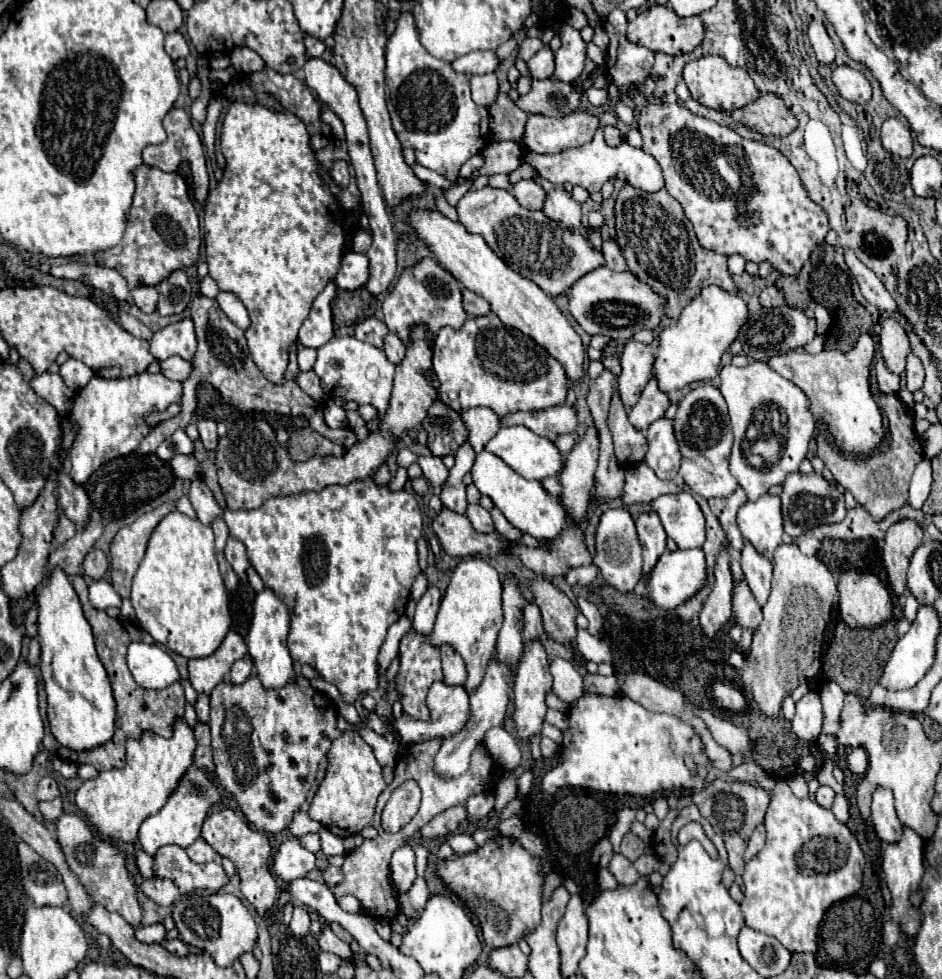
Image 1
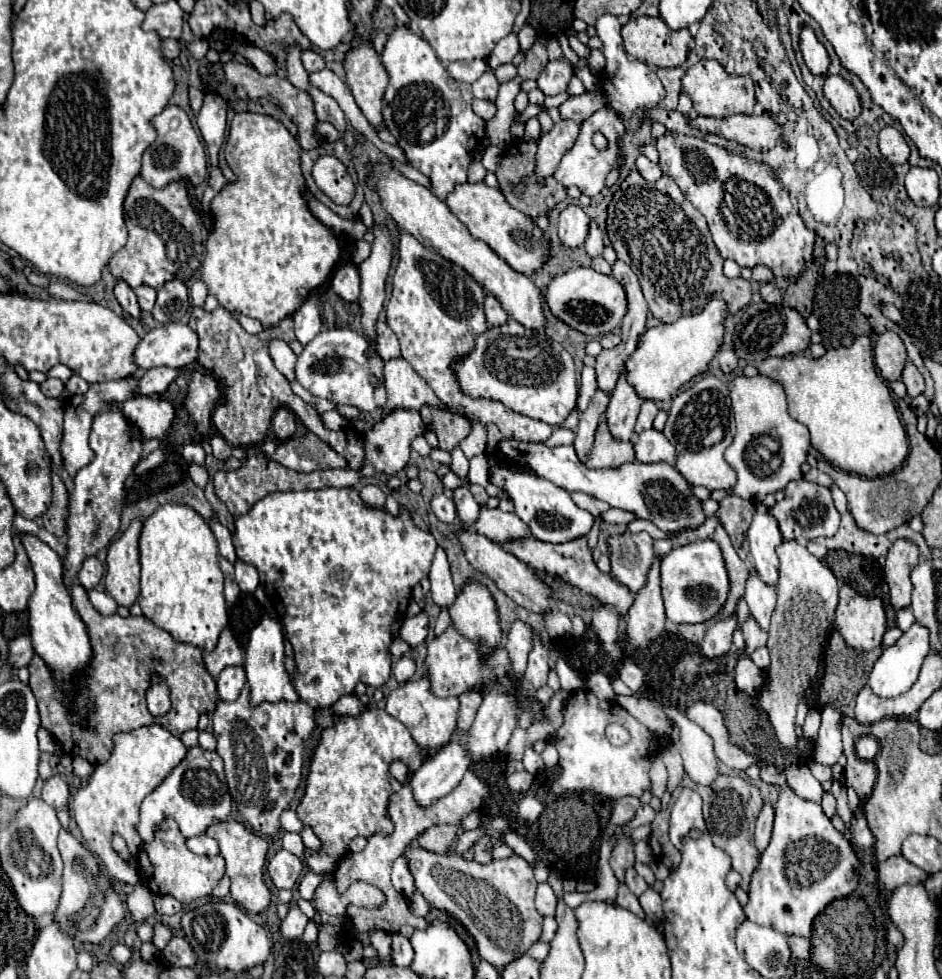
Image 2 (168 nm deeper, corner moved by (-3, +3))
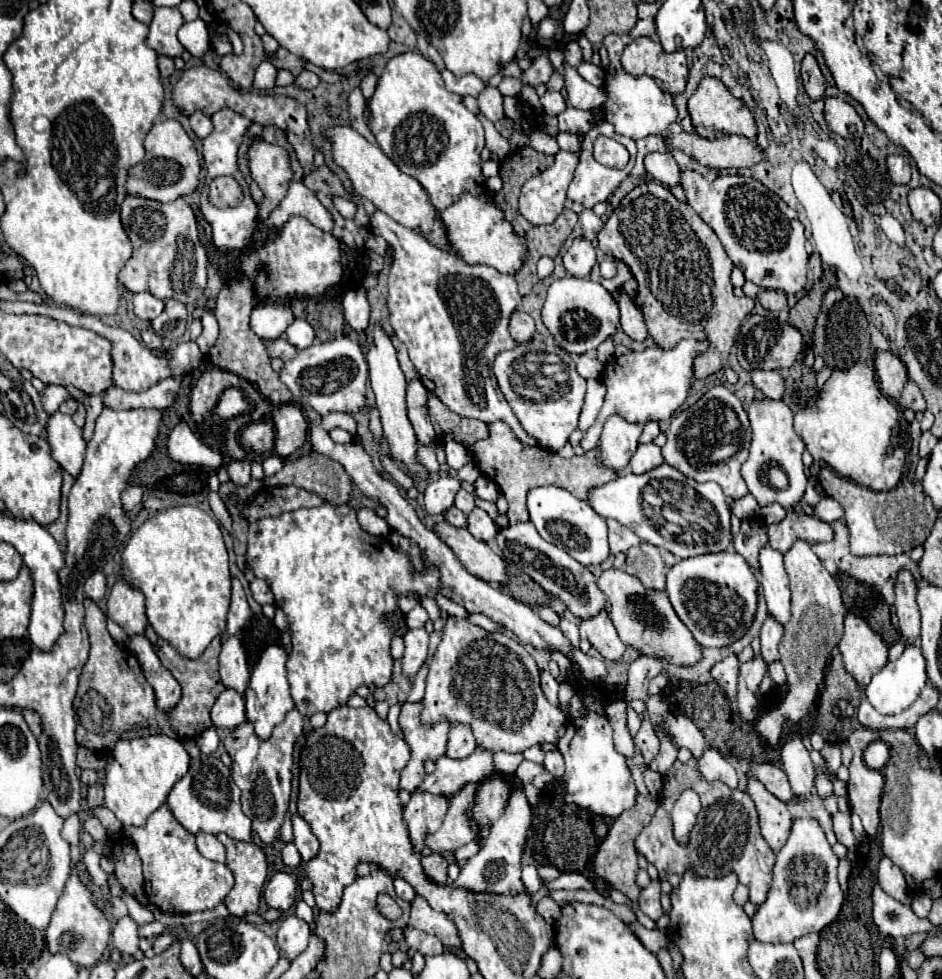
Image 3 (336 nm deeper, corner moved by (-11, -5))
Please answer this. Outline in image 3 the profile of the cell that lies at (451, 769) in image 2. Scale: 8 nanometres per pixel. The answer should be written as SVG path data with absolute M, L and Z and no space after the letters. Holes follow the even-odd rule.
M427 792L411 794L411 800L403 810L403 818L407 822L415 852L421 852L425 848L423 840L427 834L439 830L451 800L453 796L443 798L443 794L427 794Z

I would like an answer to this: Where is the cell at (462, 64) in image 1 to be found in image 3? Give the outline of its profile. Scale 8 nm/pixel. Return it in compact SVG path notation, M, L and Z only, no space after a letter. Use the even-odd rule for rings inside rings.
M443 70L441 72L443 80L445 80L445 86L449 92L455 92L455 94L461 94L461 96L479 96L481 90L487 86L479 76L475 74L465 74L461 78L453 76L449 70Z

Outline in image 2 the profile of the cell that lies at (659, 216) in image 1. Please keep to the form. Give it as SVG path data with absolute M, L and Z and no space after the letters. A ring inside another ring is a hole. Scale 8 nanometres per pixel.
M631 172L621 182L607 208L607 236L617 252L617 258L629 264L637 274L651 314L663 324L671 324L681 316L701 312L713 296L725 300L729 314L737 314L751 300L751 284L747 280L729 280L723 276L723 258L719 256L719 250L711 240L711 232L703 214L693 208L687 198L683 198L679 186L665 174L659 178L659 182L647 182L639 172Z

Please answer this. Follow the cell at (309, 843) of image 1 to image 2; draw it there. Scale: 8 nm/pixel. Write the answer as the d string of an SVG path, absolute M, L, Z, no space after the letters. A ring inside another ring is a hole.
M285 832L285 836L283 836L283 848L289 850L291 854L295 854L295 856L301 856L305 852L301 836L299 834L291 834L291 832Z

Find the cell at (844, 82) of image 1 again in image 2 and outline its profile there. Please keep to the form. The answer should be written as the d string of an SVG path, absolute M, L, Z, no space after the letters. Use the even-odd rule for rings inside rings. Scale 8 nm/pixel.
M827 76L823 84L823 96L845 120L855 120L861 114L861 104L855 88L841 76Z

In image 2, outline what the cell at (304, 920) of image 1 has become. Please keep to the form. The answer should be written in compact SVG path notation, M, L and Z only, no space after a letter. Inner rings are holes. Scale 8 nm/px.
M289 902L289 912L281 920L281 928L279 928L281 930L281 936L285 940L297 940L303 934L307 922L309 922L309 918L297 908L297 904L295 902Z

